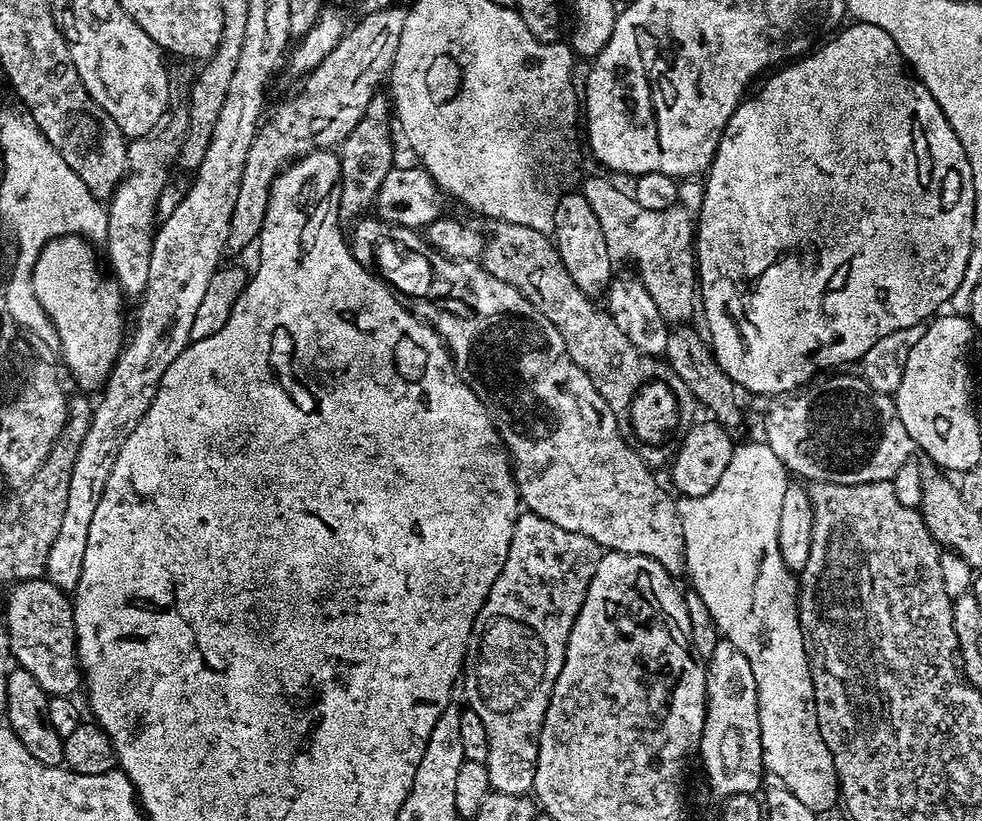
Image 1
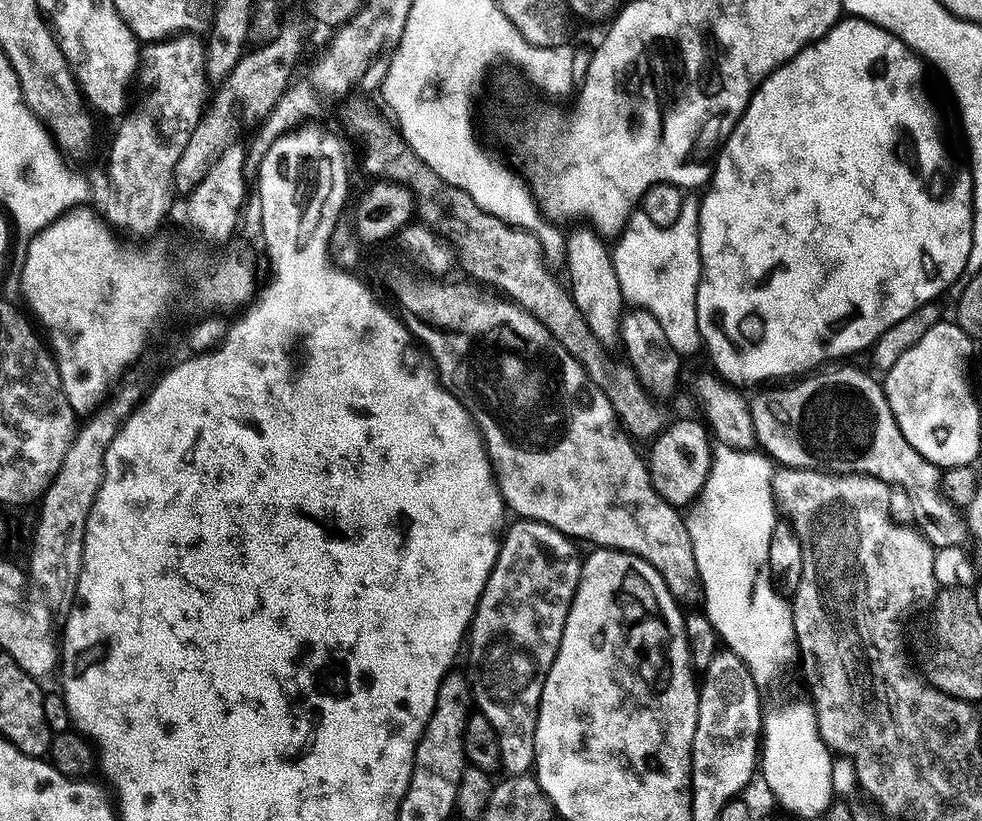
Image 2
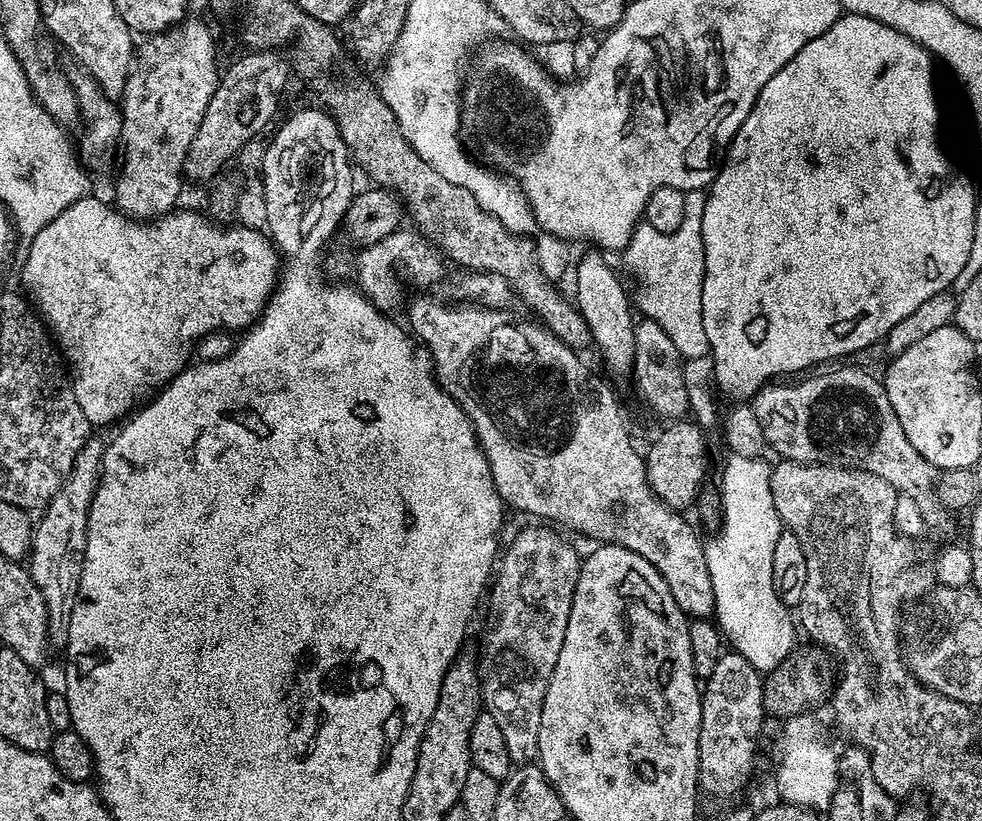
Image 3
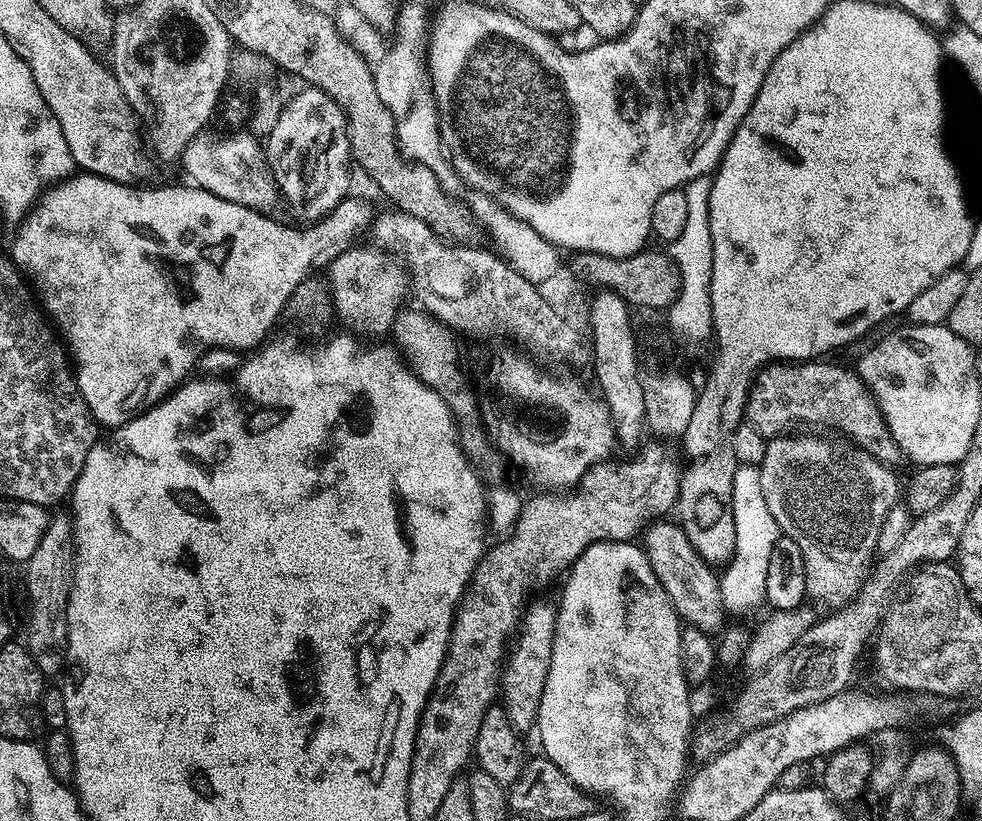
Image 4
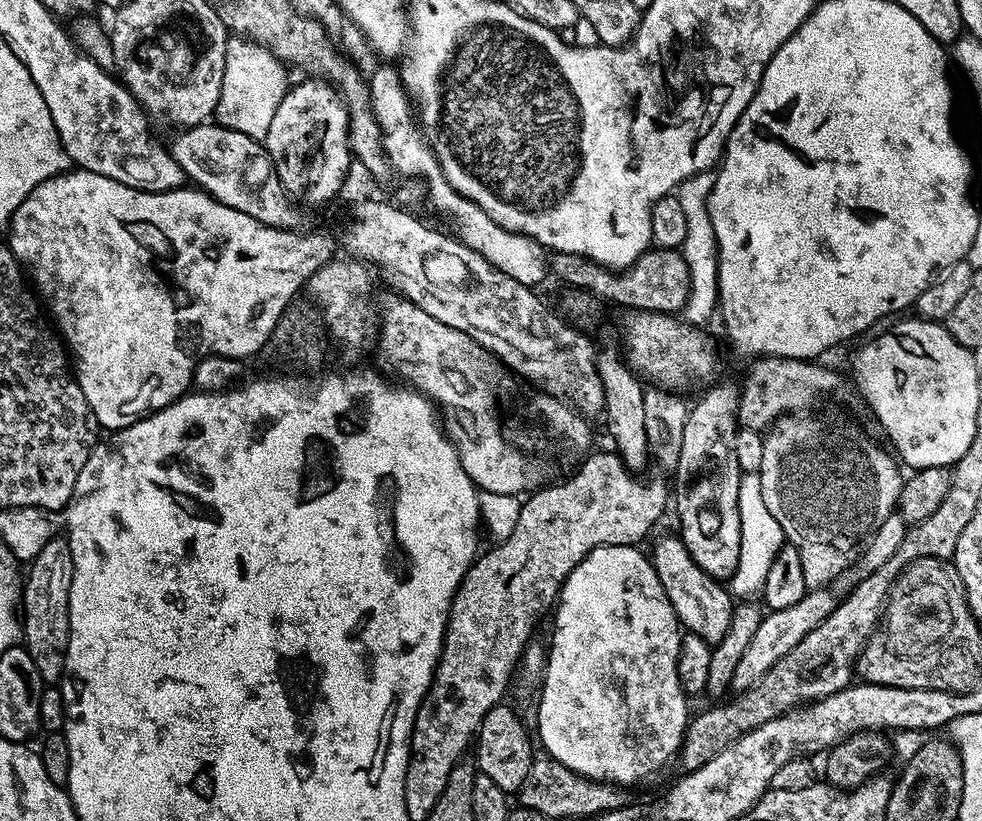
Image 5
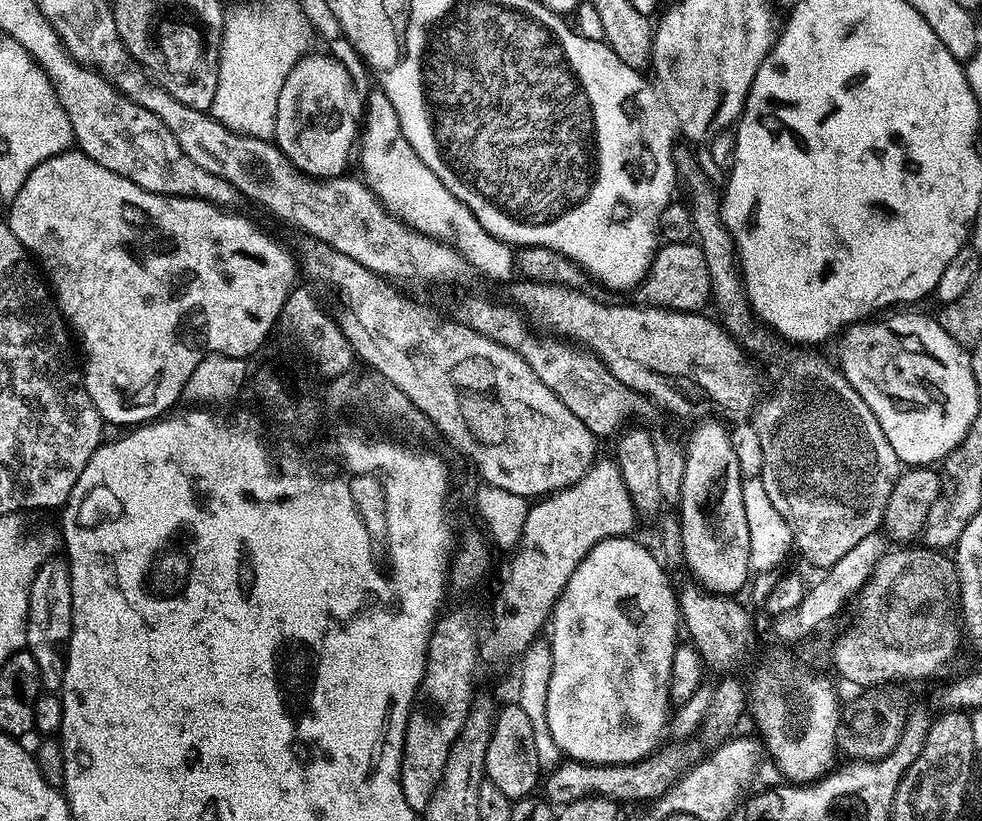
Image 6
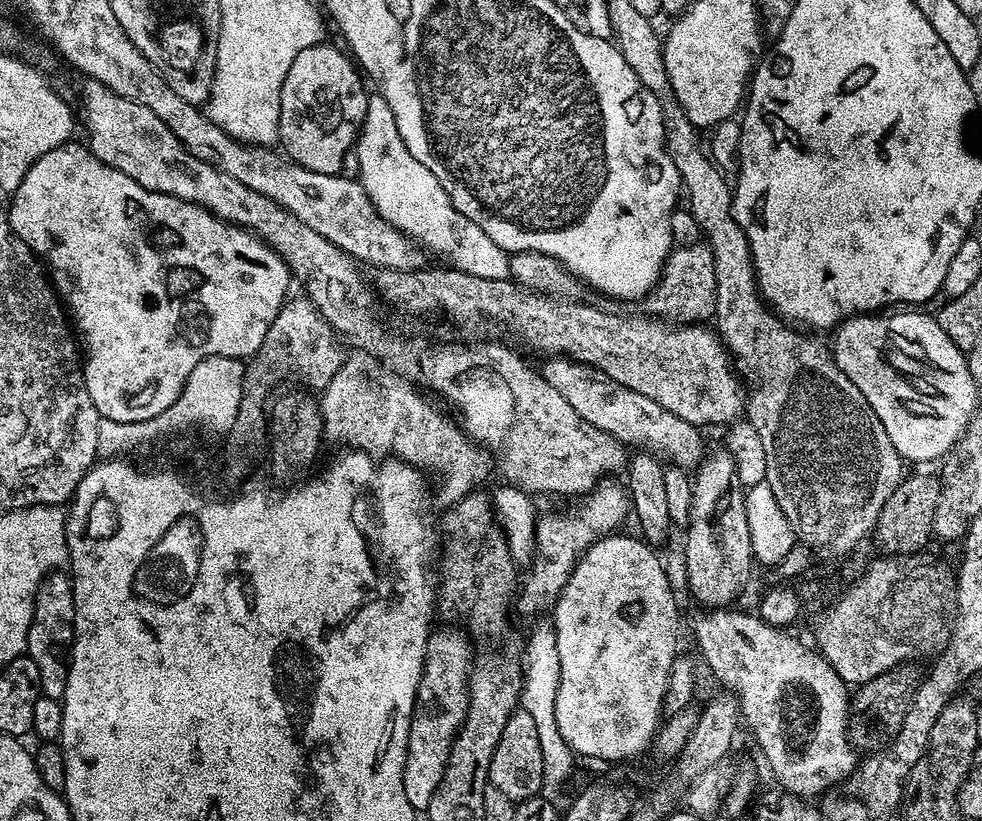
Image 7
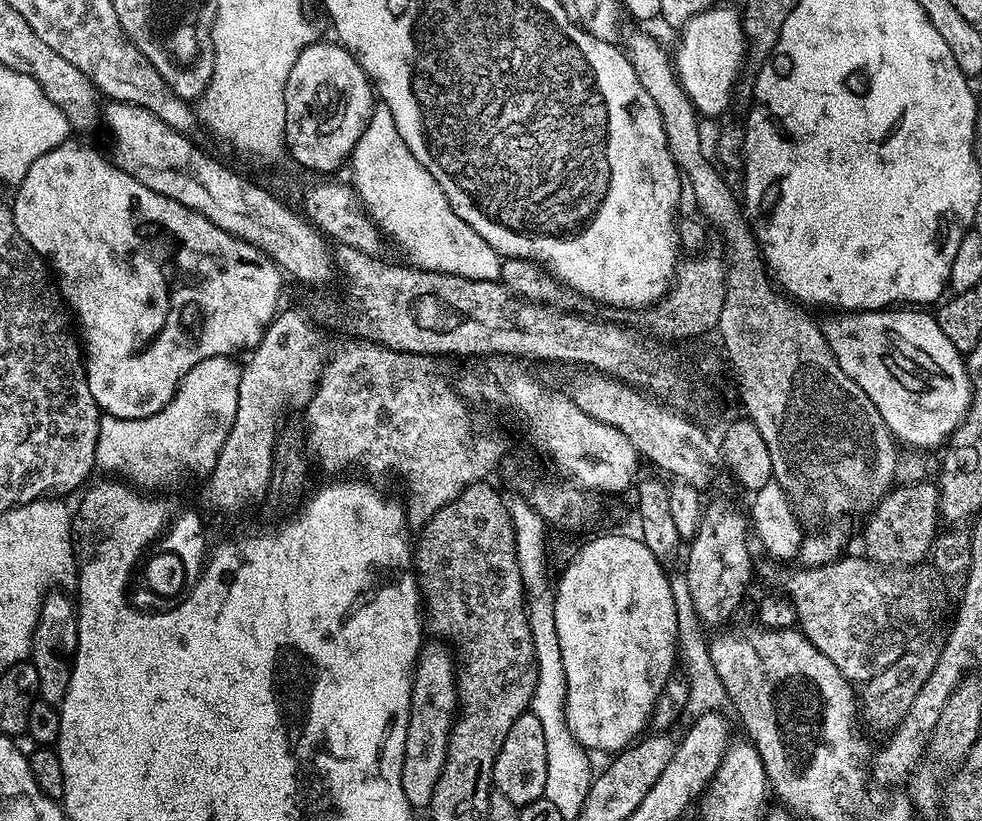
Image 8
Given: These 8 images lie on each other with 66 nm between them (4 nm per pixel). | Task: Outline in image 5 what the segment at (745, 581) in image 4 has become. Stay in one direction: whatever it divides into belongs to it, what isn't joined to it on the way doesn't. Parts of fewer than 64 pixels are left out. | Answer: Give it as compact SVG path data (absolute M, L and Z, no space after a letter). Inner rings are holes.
M745 472L740 477L738 514L742 530L742 546L738 554L736 573L730 577L730 591L736 598L752 598L763 593L766 574L770 574L770 566L778 550L786 543L782 526L778 526L778 518L770 514L766 501L762 499L762 482L755 472Z

